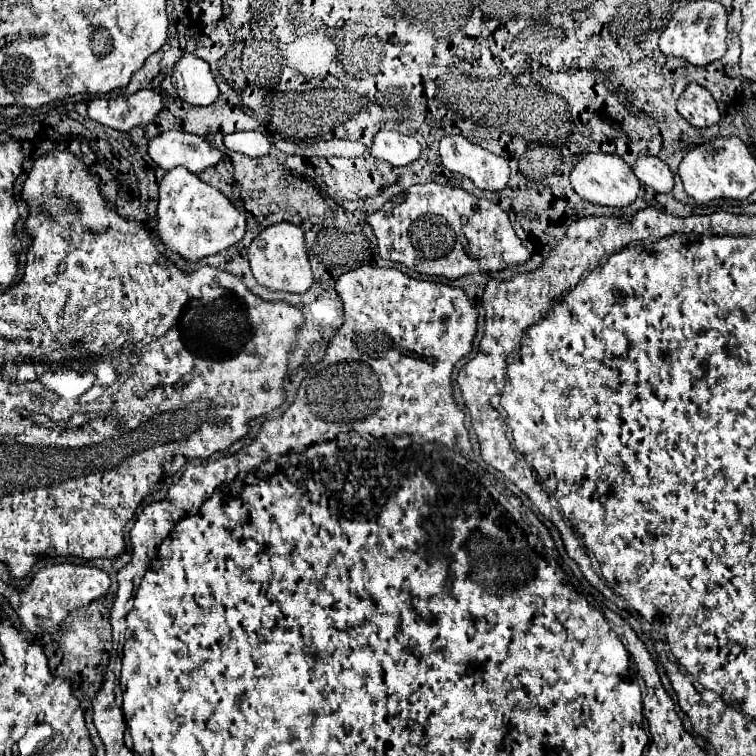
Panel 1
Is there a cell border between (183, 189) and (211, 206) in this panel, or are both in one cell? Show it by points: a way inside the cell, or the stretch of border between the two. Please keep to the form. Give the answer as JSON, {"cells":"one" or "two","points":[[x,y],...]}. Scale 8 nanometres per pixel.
{"cells":"one","points":[[197,197]]}

